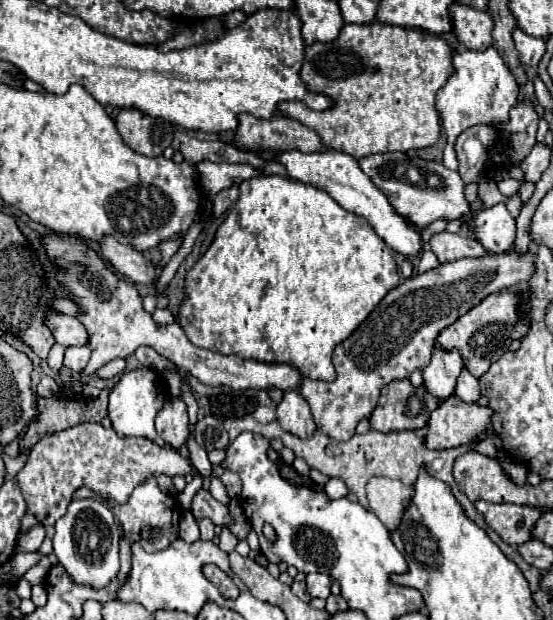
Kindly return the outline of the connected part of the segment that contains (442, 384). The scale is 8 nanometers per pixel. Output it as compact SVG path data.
M435 348L429 366L423 370L427 392L431 396L437 396L439 400L447 400L455 390L455 382L461 370L463 370L463 358L457 350L445 352L441 348Z

